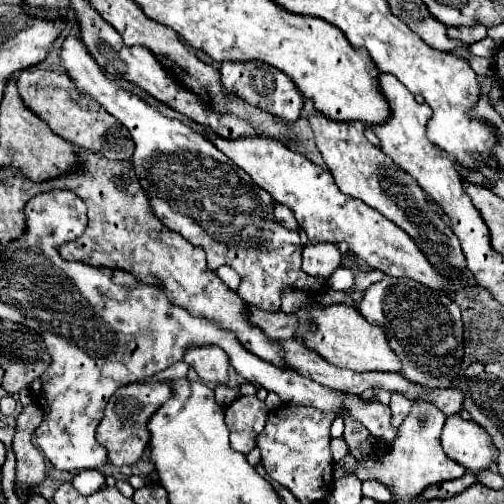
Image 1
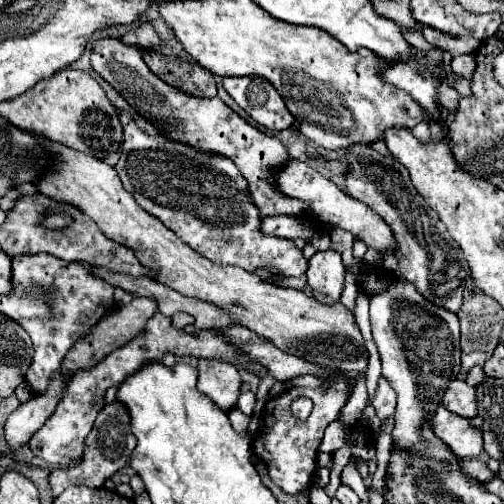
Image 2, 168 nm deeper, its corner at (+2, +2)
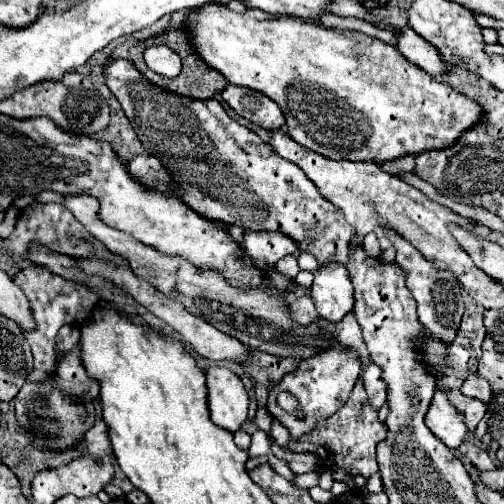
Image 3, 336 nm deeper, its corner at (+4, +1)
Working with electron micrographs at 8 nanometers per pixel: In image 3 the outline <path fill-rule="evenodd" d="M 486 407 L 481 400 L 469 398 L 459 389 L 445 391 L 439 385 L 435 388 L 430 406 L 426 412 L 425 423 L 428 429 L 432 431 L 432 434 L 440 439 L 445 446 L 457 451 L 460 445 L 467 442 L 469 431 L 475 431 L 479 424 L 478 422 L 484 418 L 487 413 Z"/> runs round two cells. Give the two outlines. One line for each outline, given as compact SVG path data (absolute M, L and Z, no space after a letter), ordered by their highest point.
M440 385L435 388L425 423L432 434L451 450L457 451L460 445L467 442L469 430L464 415L450 403L447 391Z
M452 389L447 391L448 399L453 406L461 411L464 415L464 422L466 423L466 428L470 432L475 431L478 422L484 418L487 413L487 406L477 400L477 398L469 398L459 389Z

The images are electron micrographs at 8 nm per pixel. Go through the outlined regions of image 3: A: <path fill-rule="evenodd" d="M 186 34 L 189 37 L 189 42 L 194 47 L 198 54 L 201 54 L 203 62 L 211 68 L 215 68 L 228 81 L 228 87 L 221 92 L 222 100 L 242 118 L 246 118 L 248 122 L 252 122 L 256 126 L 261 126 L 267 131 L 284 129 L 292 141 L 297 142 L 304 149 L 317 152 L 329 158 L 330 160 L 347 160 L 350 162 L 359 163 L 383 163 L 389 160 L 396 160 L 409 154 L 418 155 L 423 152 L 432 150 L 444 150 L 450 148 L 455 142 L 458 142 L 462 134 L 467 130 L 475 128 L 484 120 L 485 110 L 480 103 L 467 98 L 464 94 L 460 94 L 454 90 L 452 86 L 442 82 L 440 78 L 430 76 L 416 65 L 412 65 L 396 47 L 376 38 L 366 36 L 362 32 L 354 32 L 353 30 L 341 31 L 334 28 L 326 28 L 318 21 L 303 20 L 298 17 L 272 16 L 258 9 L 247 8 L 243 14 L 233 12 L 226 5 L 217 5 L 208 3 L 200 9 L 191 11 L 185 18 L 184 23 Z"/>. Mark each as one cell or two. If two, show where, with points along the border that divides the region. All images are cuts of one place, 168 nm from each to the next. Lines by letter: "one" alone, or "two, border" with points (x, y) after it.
A: two, border (228, 85), (231, 83), (254, 89), (269, 97), (283, 113), (284, 128)

